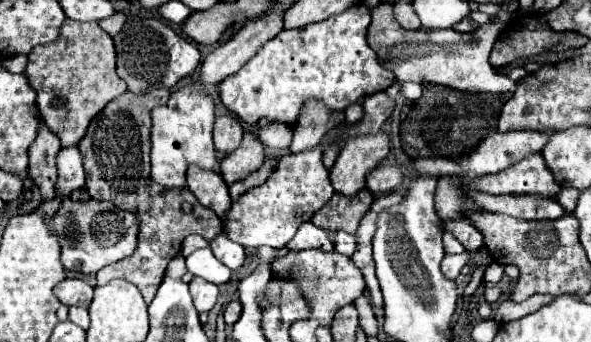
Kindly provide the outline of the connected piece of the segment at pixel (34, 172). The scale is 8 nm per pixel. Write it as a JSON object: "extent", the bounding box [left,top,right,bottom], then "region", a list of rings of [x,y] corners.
{"extent":[29,125,61,201],"region":[[[41,125],[41,131],[33,145],[29,147],[29,177],[39,185],[43,201],[49,201],[55,197],[53,183],[57,181],[57,167],[55,157],[61,149],[61,141],[55,133],[51,133],[45,125]]]}

